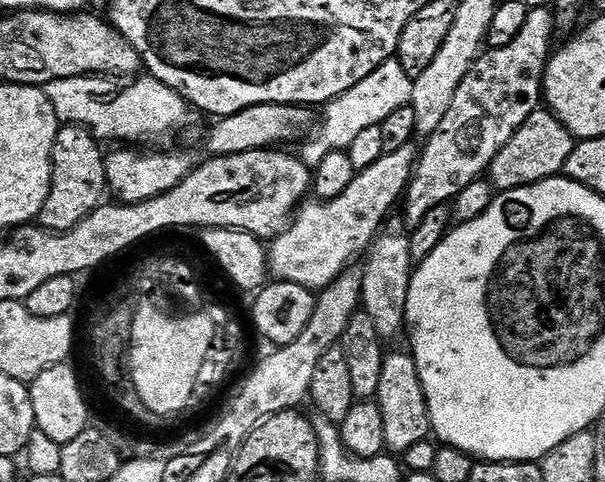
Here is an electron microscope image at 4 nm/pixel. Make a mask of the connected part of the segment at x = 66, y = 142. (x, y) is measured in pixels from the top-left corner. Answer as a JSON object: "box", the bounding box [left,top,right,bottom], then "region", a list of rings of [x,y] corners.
{"box":[38,125,108,231],"region":[[[64,125],[56,132],[56,139],[52,142],[52,180],[50,181],[49,196],[42,205],[38,216],[39,226],[46,231],[69,231],[88,216],[92,210],[101,206],[108,186],[108,165],[105,152],[100,152],[101,144],[92,132],[84,127]]]}

